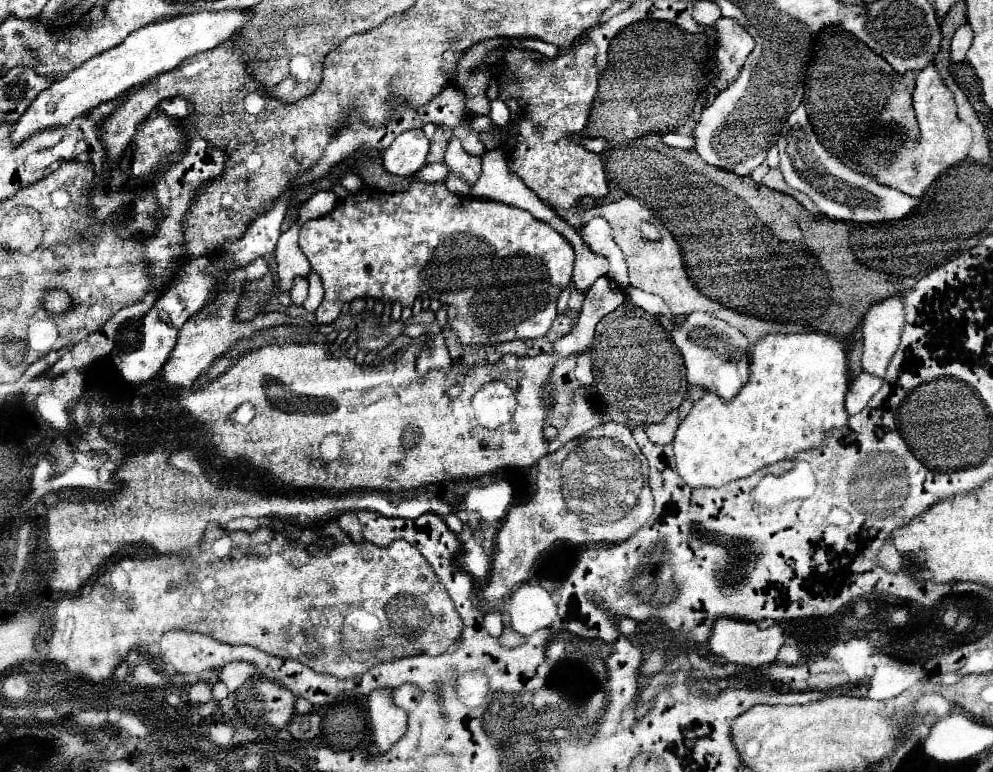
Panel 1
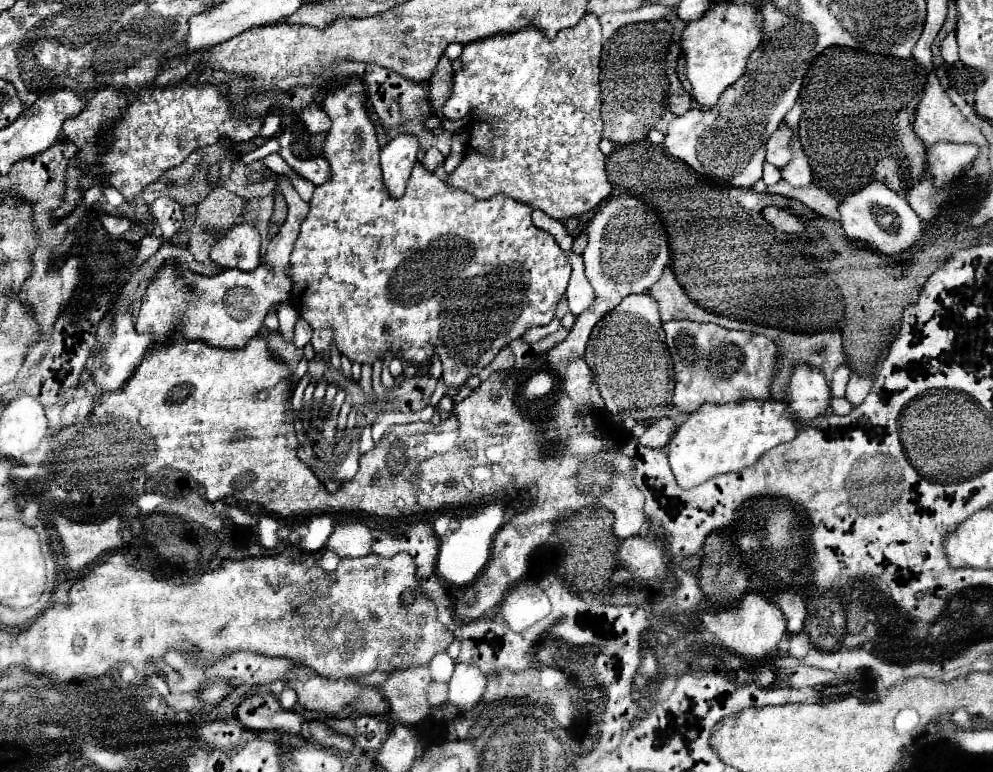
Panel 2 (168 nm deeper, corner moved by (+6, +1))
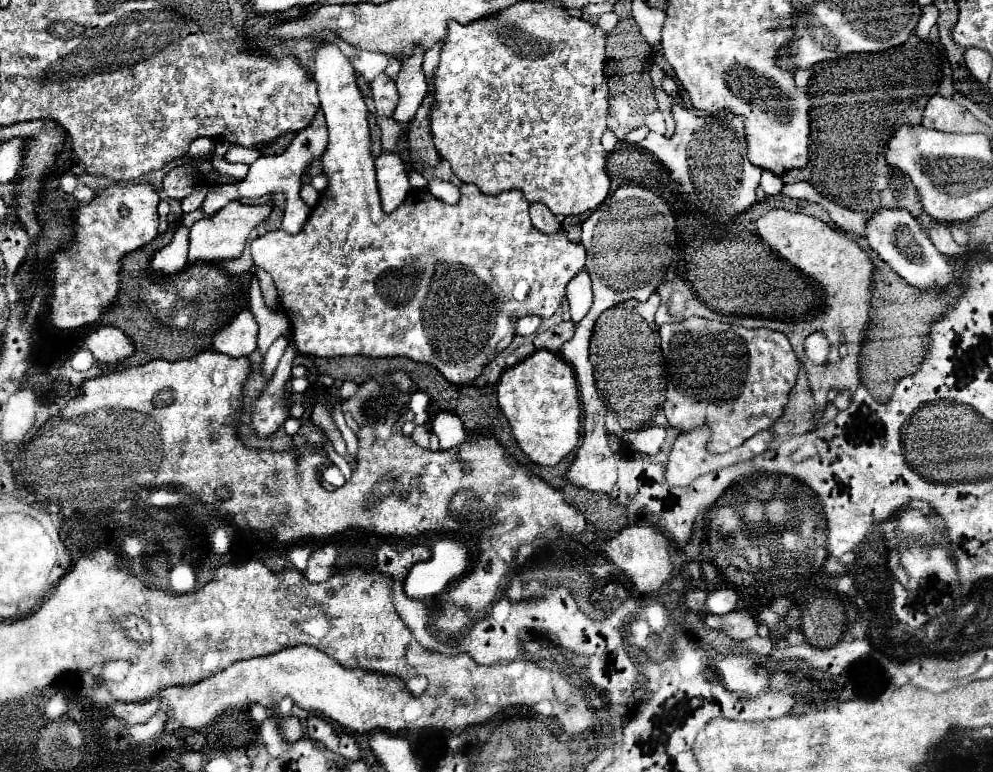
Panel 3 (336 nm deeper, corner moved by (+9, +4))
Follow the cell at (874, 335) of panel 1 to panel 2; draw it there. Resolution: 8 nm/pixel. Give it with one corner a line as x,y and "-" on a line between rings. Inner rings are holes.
850,374
850,380
848,380
848,390
846,390
846,400
852,404
852,406
858,406
870,392
872,388
872,374
864,374
864,376
858,376
858,374

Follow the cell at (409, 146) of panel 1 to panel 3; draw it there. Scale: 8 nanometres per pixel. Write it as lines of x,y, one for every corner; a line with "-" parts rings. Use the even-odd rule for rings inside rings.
385,151
375,159
375,169
377,169
381,205
387,213
395,211
411,191
405,163
399,153

